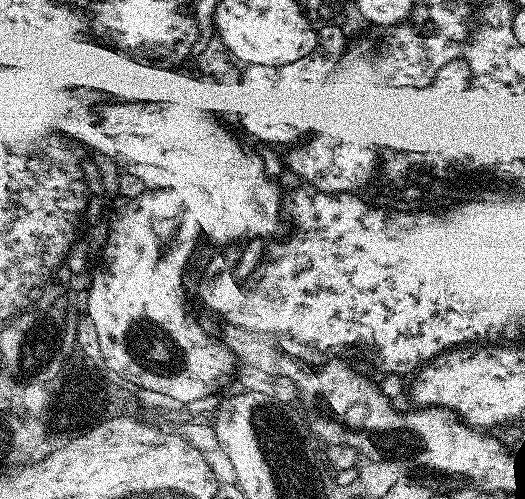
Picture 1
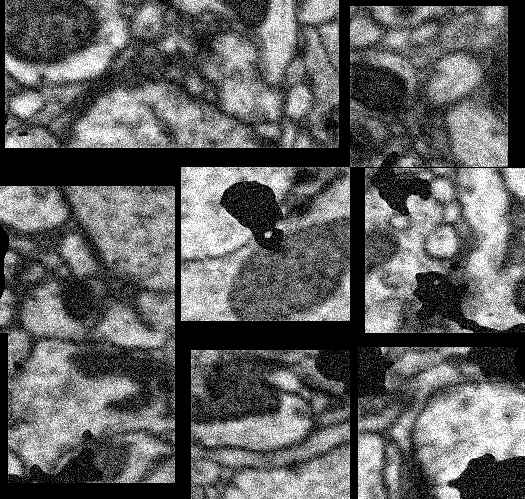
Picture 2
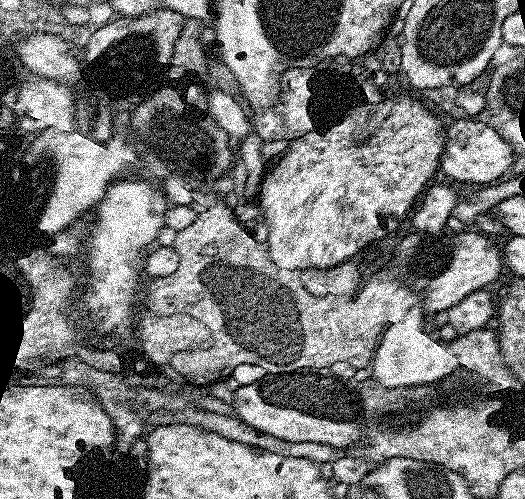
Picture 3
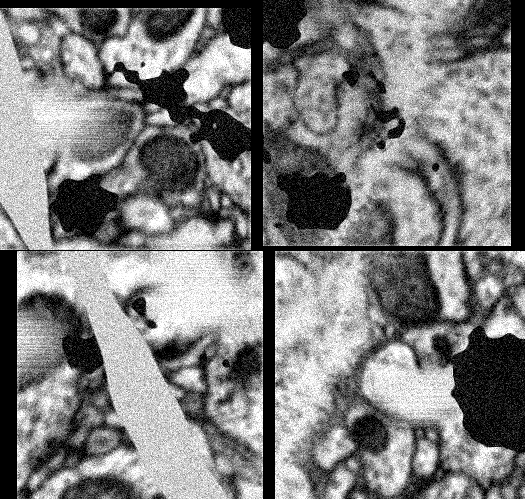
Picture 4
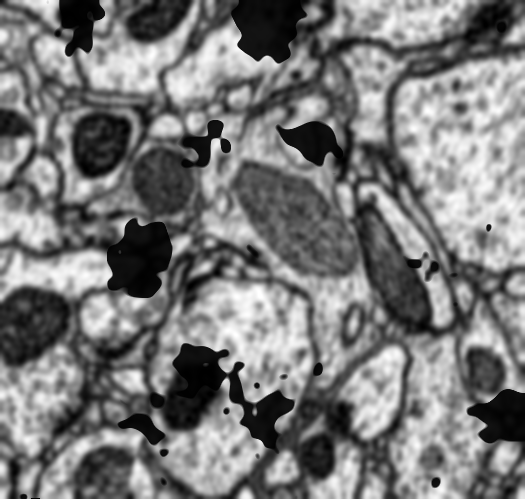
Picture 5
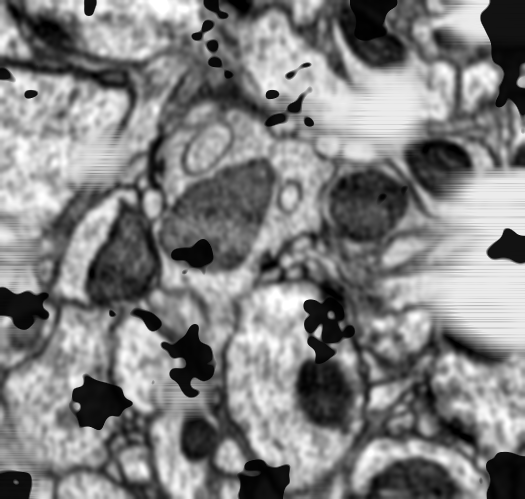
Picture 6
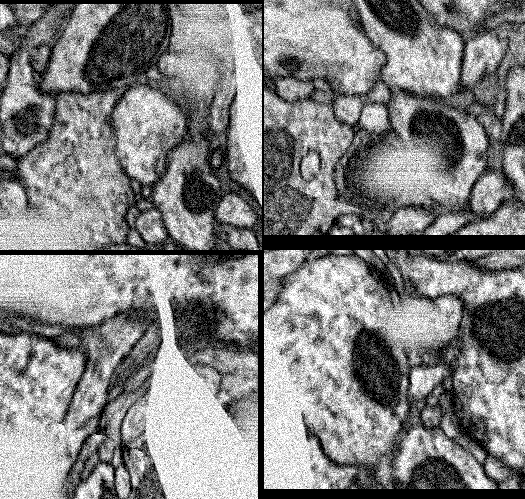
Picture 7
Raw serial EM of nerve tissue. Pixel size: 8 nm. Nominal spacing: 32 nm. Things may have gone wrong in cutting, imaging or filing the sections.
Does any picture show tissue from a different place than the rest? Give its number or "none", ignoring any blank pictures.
1

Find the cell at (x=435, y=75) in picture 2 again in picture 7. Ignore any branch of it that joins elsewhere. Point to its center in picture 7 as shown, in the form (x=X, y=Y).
(x=483, y=53)

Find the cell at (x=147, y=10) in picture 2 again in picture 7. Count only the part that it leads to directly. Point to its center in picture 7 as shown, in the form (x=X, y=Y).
(x=430, y=416)

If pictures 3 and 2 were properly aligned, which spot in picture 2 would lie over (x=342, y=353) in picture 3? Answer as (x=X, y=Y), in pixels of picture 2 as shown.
(x=190, y=313)

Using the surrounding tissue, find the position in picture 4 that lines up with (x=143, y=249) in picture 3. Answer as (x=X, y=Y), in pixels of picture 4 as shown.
(x=225, y=82)

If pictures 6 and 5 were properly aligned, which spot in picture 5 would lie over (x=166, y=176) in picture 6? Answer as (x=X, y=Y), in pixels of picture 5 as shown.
(x=331, y=168)

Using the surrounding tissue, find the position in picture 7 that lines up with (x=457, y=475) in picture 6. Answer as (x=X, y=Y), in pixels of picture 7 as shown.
(x=470, y=480)

